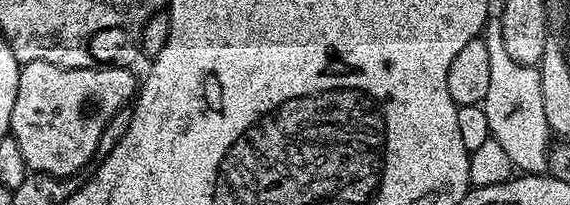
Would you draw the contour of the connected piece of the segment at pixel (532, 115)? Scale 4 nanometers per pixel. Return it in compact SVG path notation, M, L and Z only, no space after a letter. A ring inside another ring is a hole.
M494 17L487 22L484 38L488 49L488 93L480 105L488 117L490 137L500 145L500 149L504 149L504 153L508 153L511 168L522 173L545 172L551 154L552 132L544 117L544 97L540 89L538 68L512 61L512 53L508 53L504 45L501 18Z

